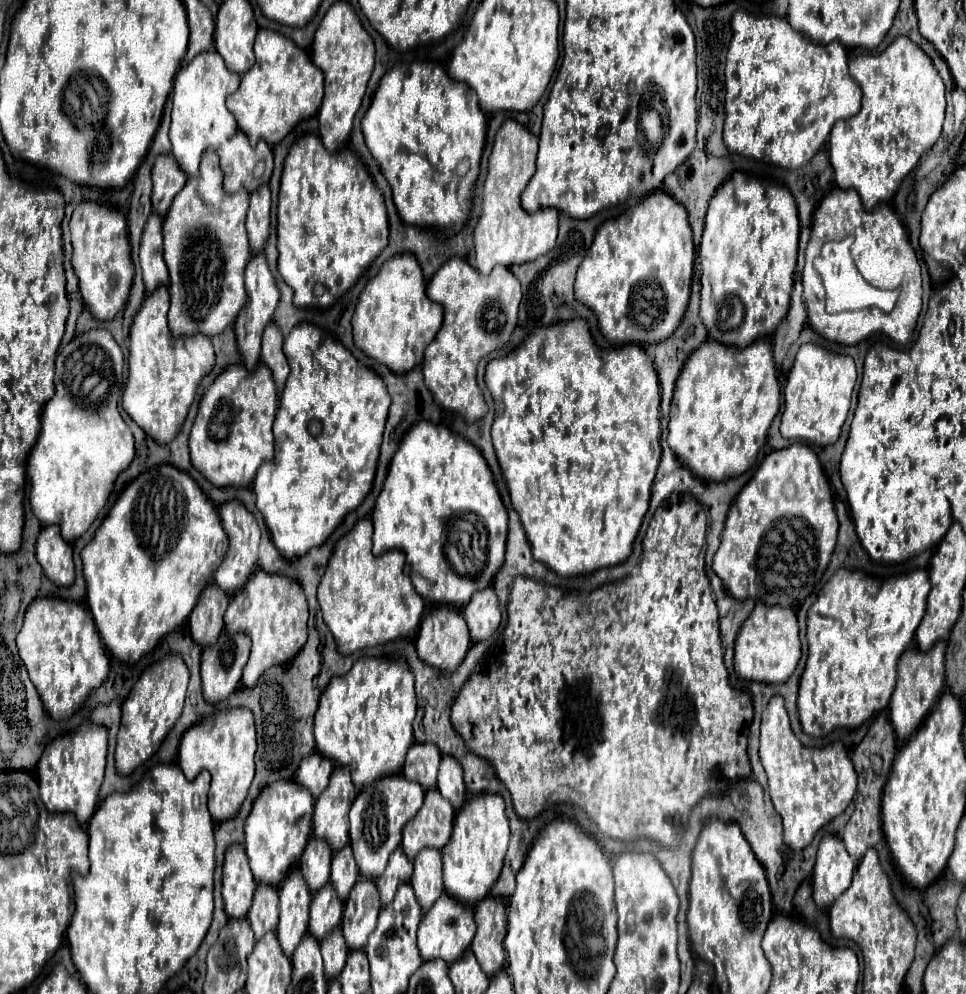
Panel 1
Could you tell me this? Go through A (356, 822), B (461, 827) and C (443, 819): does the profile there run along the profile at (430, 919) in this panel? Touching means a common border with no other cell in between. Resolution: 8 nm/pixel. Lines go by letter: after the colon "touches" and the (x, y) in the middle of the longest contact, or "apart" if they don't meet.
A: apart
B: touches (456, 900)
C: apart

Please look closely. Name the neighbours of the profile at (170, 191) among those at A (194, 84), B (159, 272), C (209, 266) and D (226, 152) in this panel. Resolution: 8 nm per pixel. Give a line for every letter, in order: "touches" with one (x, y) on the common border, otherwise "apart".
A: touches (178, 166)
B: touches (158, 215)
C: touches (175, 196)
D: apart

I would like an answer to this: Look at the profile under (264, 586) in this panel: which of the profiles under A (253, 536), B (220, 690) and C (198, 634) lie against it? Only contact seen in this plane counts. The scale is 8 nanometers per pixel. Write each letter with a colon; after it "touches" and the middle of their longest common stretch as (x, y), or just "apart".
A: touches (246, 583)
B: touches (248, 653)
C: touches (225, 612)

